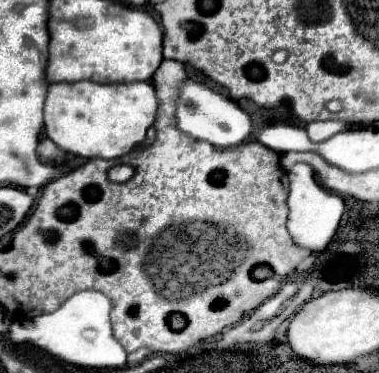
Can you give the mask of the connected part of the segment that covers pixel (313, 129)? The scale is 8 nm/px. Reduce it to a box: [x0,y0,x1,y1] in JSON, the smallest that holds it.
[305,121,347,141]

